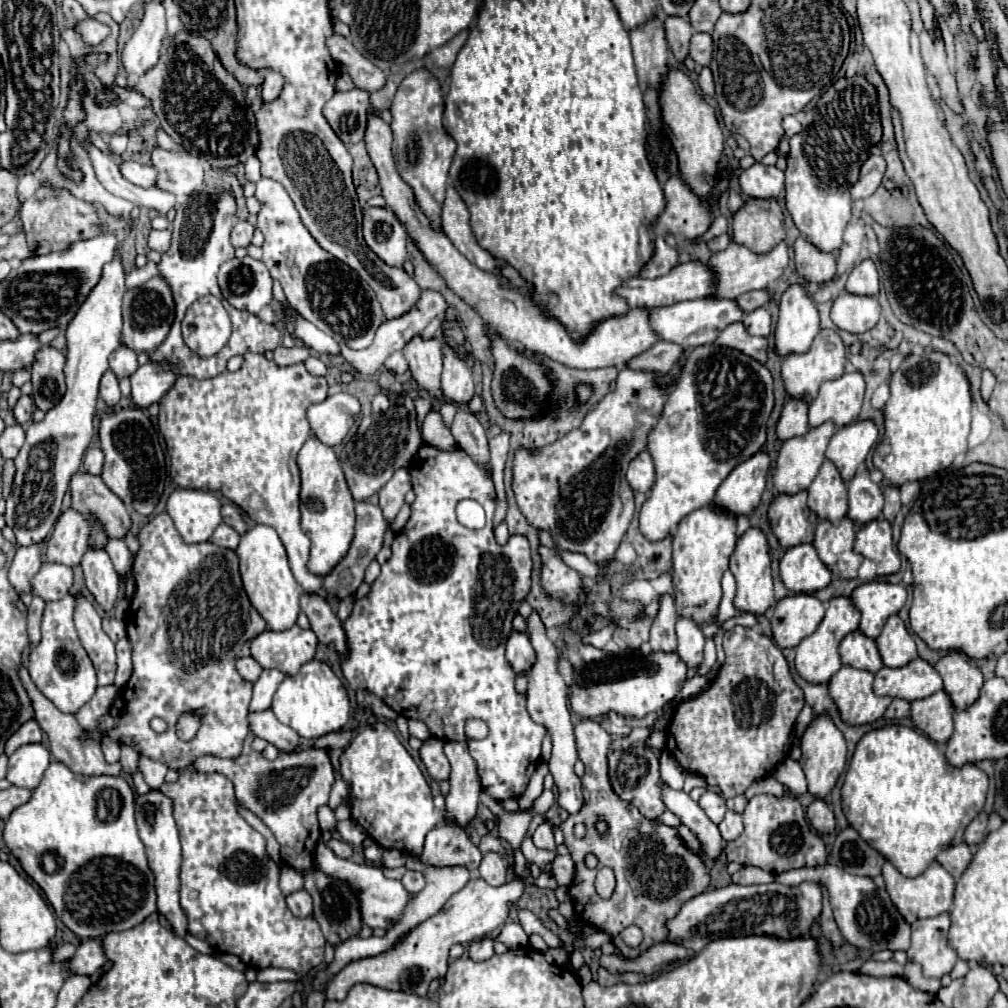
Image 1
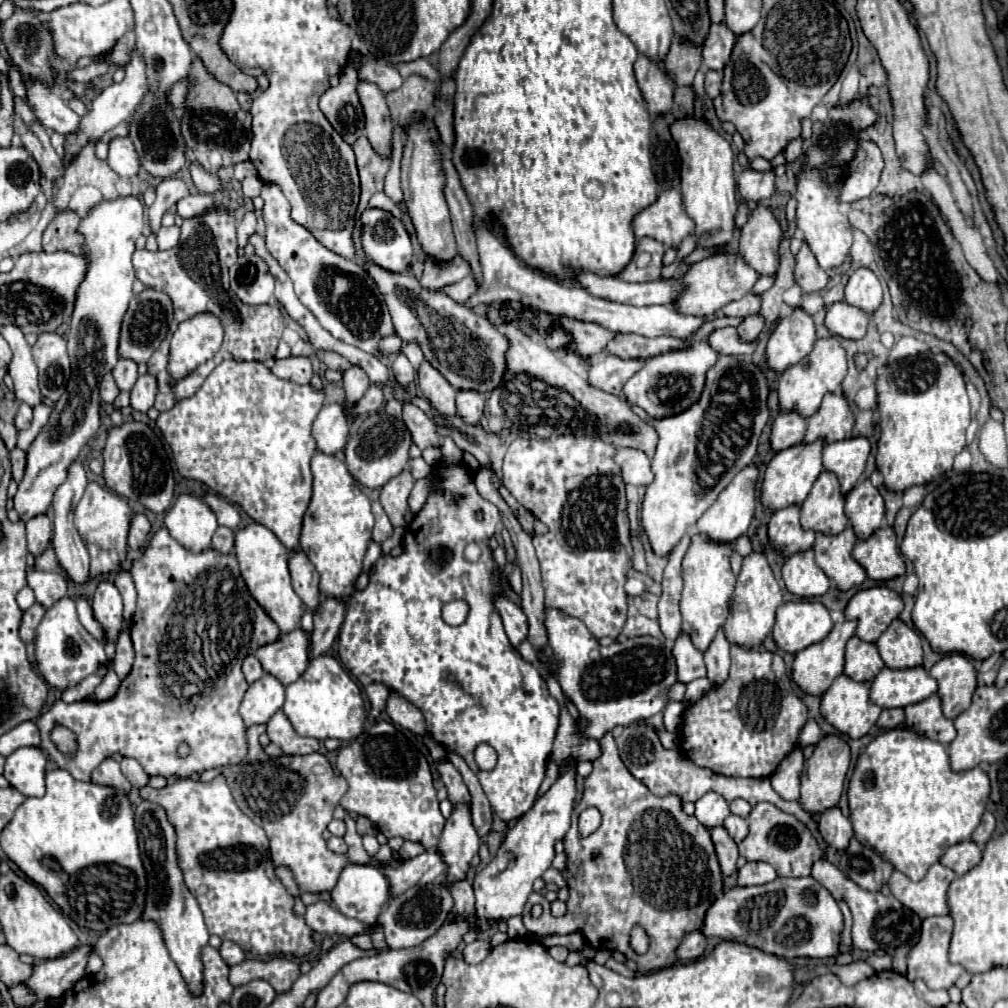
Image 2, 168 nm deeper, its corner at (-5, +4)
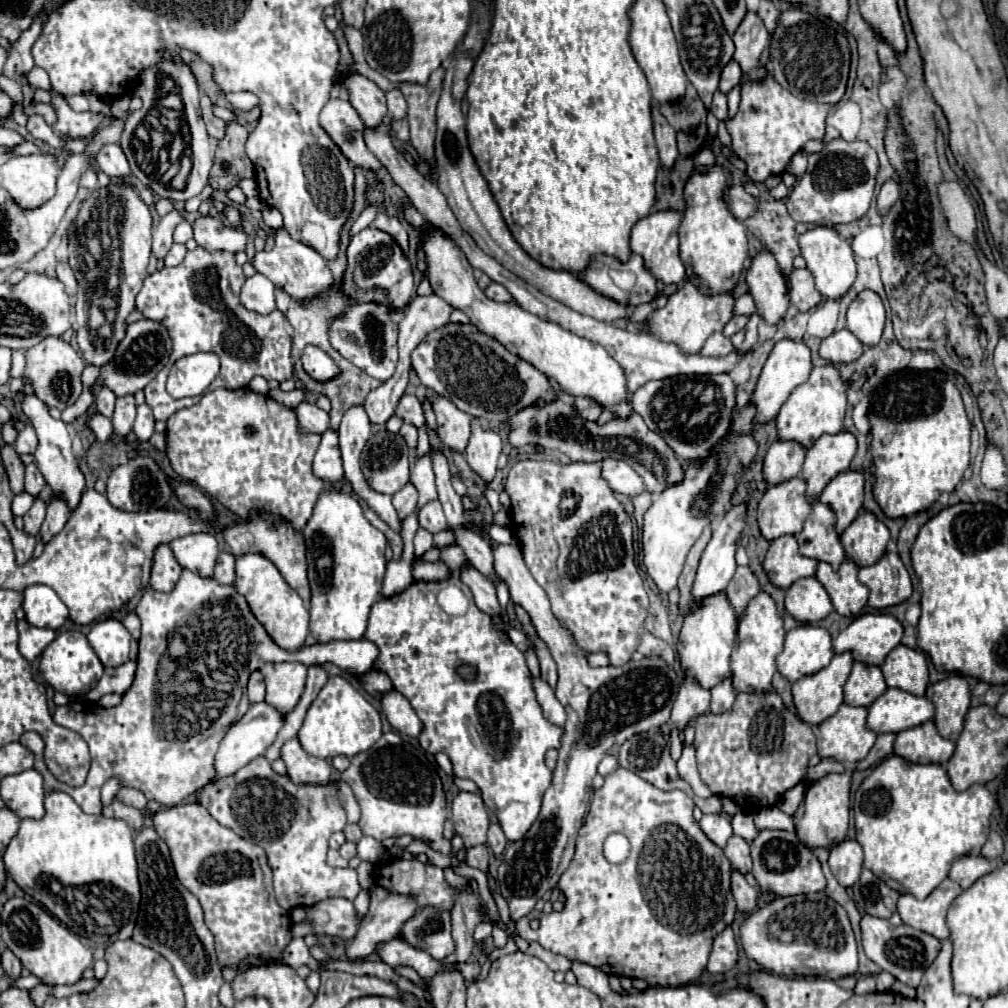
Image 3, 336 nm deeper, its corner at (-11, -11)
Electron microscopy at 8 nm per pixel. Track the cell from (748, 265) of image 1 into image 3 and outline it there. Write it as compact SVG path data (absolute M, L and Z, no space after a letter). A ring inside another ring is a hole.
M687 282L681 290L677 290L675 294L669 296L665 308L655 310L655 312L649 314L647 328L649 328L649 334L657 336L659 340L669 340L669 342L681 344L681 348L685 348L685 352L695 354L703 348L705 340L713 332L721 332L723 326L735 316L733 306L735 306L733 294L727 292L727 294L705 296L697 286Z

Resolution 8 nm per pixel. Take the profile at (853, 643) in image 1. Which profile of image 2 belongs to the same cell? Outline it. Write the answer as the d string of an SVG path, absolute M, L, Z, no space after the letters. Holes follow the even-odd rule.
M857 637L847 641L845 651L845 675L853 681L871 683L875 675L885 667L875 643L865 643Z

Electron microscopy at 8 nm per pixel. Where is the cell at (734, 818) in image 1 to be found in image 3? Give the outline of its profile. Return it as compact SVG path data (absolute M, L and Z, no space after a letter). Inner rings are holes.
M731 836L725 846L725 856L729 858L731 866L737 868L741 874L751 870L751 856L749 856L749 842L741 836Z

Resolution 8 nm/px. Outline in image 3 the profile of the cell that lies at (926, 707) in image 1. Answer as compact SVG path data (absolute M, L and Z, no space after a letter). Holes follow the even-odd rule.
M933 720L899 732L895 740L895 754L905 756L905 760L913 760L915 764L945 766L953 752L955 744L937 732Z

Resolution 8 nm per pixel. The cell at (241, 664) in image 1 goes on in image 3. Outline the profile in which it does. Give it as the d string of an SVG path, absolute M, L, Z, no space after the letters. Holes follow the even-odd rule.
M253 672L249 678L249 700L251 702L261 702L265 698L265 682L261 672Z

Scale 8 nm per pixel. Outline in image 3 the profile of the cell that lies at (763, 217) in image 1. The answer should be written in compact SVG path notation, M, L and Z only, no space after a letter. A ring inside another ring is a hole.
M761 250L753 258L747 272L747 286L757 304L757 312L769 324L777 324L789 306L789 290L787 280L769 250Z

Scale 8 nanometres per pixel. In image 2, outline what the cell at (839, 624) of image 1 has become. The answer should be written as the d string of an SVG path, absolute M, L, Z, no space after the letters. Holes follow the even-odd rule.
M857 621L837 623L837 625L831 629L831 633L829 633L821 643L809 645L807 649L803 649L803 651L799 651L799 653L795 655L795 663L793 663L791 677L793 677L793 681L795 681L805 693L821 697L821 695L831 687L831 683L843 673L845 643L849 641L849 637L855 635L855 627L857 627Z

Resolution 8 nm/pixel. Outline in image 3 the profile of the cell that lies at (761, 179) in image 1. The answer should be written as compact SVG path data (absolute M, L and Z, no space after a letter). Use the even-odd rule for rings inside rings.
M743 186L729 188L729 208L733 208L733 216L737 216L737 220L751 218L757 212L757 204L759 200L747 194Z

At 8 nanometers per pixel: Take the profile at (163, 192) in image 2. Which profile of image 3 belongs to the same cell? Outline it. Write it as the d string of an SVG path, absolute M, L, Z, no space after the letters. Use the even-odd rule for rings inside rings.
M177 208L159 220L159 224L153 232L153 254L155 254L155 258L165 258L165 254L169 252L169 248L173 244L173 238L171 238L173 230L181 220L183 220L183 214Z

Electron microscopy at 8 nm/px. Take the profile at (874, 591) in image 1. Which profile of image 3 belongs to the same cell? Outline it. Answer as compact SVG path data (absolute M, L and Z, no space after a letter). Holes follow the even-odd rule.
M861 614L835 640L835 652L851 650L853 658L881 666L885 656L901 642L903 626L891 614Z

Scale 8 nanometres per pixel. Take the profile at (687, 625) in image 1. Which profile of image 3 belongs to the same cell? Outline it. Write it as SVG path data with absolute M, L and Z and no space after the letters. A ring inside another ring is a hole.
M683 676L677 700L673 704L671 724L677 730L683 730L685 724L693 716L701 716L701 714L709 712L709 700L711 700L711 694L709 694L707 688L703 688L695 678Z

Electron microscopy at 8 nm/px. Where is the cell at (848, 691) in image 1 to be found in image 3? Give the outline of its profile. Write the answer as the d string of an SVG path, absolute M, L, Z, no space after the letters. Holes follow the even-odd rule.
M841 704L837 714L831 718L823 720L819 724L819 736L817 736L817 752L821 758L835 758L839 762L859 762L863 760L869 750L875 744L877 734L867 728L867 708L865 706L851 706L851 704Z

